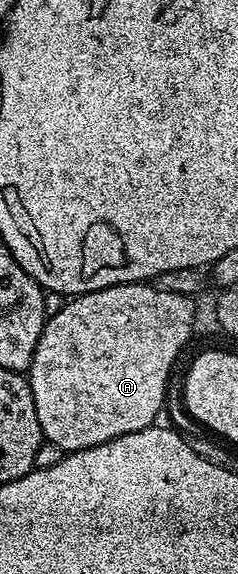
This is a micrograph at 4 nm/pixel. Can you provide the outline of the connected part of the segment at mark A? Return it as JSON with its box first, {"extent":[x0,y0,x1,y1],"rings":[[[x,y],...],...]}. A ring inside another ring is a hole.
{"extent":[27,282,193,452],"rings":[[[124,282],[121,286],[70,297],[59,312],[49,314],[27,371],[42,439],[72,452],[154,425],[165,402],[165,385],[173,361],[193,334],[193,304],[193,298],[163,292],[152,284]]]}

